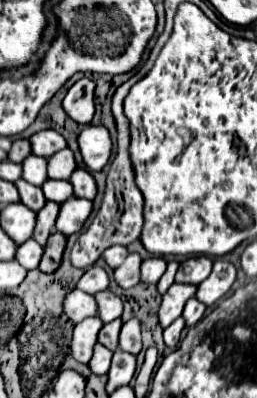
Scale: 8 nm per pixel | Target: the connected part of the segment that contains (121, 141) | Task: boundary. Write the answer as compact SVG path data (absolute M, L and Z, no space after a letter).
M130 79L122 83L120 85L120 89L116 89L114 91L114 95L112 95L112 115L114 115L114 119L116 119L116 139L118 139L118 151L116 151L116 157L112 159L112 163L108 165L108 175L106 175L106 189L104 189L104 197L102 197L102 205L100 205L100 209L98 209L98 213L94 215L94 219L92 219L92 223L88 225L88 229L86 231L82 231L80 235L78 235L78 239L76 239L76 243L74 243L74 247L72 247L72 251L70 251L70 261L72 261L72 265L74 267L78 267L78 269L84 269L84 267L90 267L90 265L94 265L96 263L96 259L102 255L102 251L104 249L108 249L108 247L112 247L112 245L128 245L128 243L132 243L132 241L136 241L138 237L140 237L140 229L142 229L142 197L140 197L140 191L136 191L136 185L134 185L134 181L132 181L132 165L130 165L130 161L128 161L128 123L124 121L124 114L123 114L123 99L124 95L127 95L128 91L136 82L140 79L136 79L134 83L130 83Z

